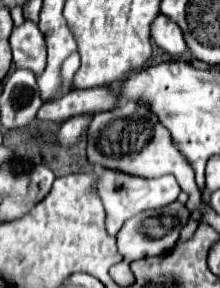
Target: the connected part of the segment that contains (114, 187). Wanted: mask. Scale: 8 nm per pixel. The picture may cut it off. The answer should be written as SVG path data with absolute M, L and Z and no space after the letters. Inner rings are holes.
M101 168L99 174L101 174L101 182L97 184L97 192L99 192L103 206L105 206L105 212L107 212L107 232L111 236L115 236L119 232L119 228L123 226L123 222L129 220L131 216L135 216L143 210L163 208L163 206L175 202L179 192L181 192L181 188L173 176L145 180L145 178L125 176L125 174L115 172L115 170L105 170L105 168Z

